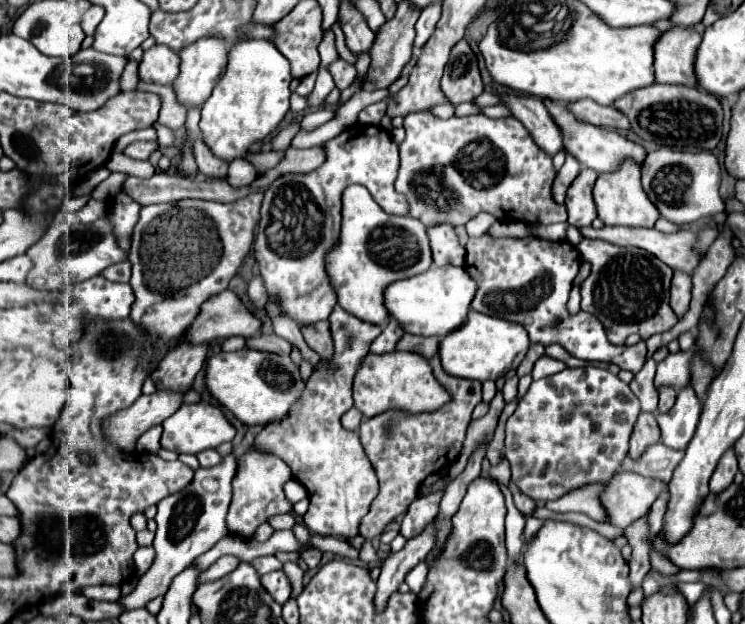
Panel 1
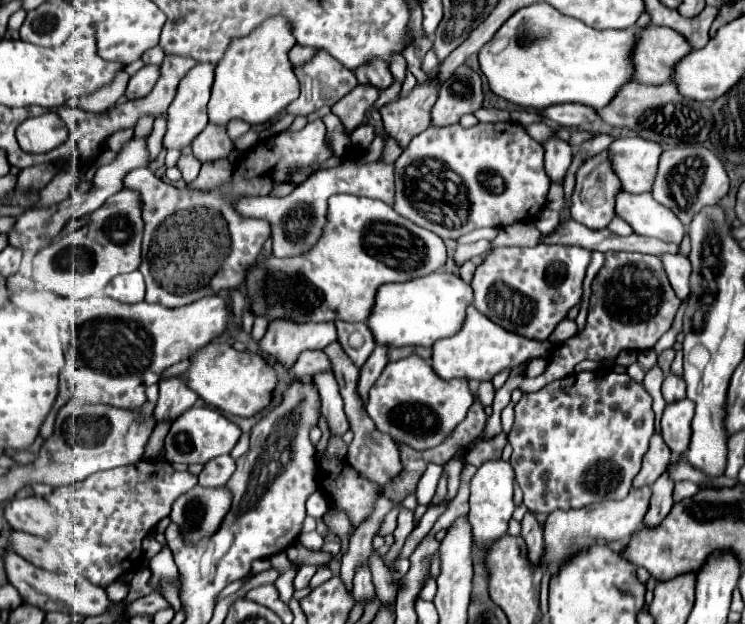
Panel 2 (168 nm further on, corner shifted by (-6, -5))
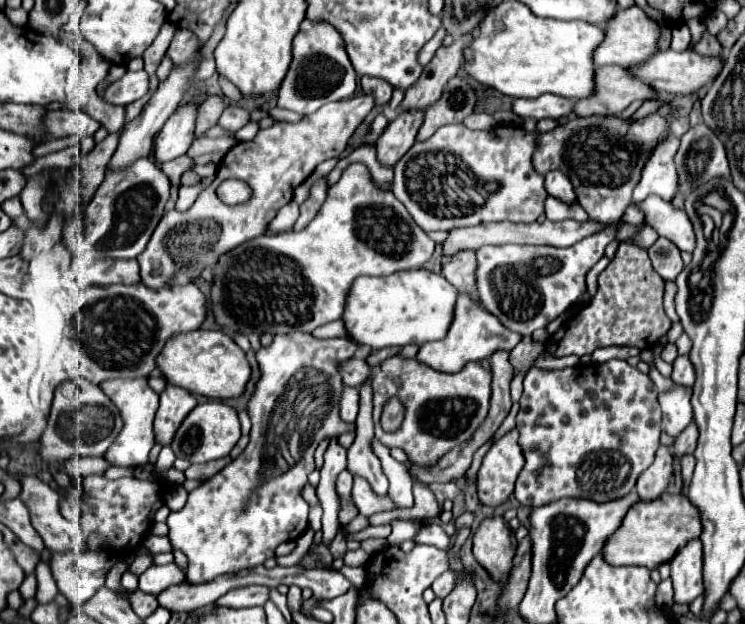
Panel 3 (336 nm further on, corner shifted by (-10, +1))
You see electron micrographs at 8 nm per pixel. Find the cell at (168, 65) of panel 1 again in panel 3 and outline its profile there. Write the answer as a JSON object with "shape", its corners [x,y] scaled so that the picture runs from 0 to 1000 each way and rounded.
{"shape":[[[196,112],[169,115],[158,131],[153,131],[142,144],[140,160],[158,167],[158,170],[172,170],[188,160],[193,151],[199,151],[199,141],[201,141],[201,122]]]}

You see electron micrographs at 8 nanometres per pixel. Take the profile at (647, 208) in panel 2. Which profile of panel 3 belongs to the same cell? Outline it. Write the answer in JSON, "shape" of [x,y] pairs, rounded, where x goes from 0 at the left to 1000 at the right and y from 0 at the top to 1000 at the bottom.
{"shape":[[[870,314],[854,327],[864,343],[864,359],[878,365],[886,378],[905,388],[913,401],[929,404],[934,394],[926,349],[918,333],[907,333],[902,324],[889,321],[886,314]]]}

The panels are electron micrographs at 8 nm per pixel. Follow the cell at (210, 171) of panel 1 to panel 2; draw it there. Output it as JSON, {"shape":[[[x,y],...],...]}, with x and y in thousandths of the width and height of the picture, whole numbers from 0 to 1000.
{"shape":[[[279,199],[258,228],[258,244],[268,260],[303,253],[314,240],[311,224],[306,221],[301,205],[293,205],[290,199]]]}

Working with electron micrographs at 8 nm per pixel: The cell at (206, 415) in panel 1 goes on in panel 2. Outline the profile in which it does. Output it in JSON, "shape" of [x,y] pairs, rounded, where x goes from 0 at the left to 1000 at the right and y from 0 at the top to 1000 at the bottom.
{"shape":[[[255,654],[250,657],[239,673],[231,676],[228,692],[223,699],[223,715],[220,715],[220,731],[228,744],[242,740],[242,744],[277,744],[279,737],[309,728],[311,718],[317,715],[322,702],[322,686],[301,670],[293,657],[287,654]]]}

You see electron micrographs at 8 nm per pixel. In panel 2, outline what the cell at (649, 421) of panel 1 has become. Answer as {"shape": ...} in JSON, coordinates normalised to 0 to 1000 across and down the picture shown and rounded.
{"shape":[[[878,696],[870,724],[864,728],[862,753],[851,766],[851,782],[875,779],[878,769],[897,750],[897,744],[899,744],[899,718],[891,712],[886,696]]]}

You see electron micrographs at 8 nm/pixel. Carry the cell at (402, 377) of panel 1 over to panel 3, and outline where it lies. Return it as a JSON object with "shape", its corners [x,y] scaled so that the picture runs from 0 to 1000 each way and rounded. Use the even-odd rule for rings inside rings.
{"shape":[[[521,574],[510,583],[499,606],[505,705],[523,718],[540,718],[556,744],[583,744],[604,718],[626,708],[634,699],[634,692],[644,683],[644,676],[652,670],[658,651],[658,609],[660,599],[636,580],[626,583],[623,593],[612,599],[599,599],[580,593],[558,574]],[[523,638],[534,638],[542,651],[540,683],[529,692],[518,692],[510,679],[515,647]]]}

